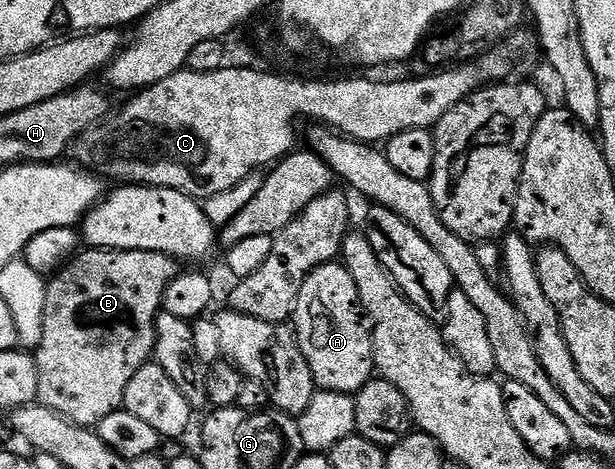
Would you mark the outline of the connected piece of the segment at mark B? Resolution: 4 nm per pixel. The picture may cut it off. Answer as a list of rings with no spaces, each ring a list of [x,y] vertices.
[[[85,249],[85,252],[83,251],[76,257],[69,259],[48,280],[45,289],[45,316],[43,317],[45,332],[43,333],[43,341],[35,349],[35,358],[39,369],[37,402],[42,407],[59,413],[65,419],[70,419],[75,425],[93,429],[96,428],[99,421],[103,421],[103,417],[107,417],[107,413],[115,413],[124,408],[127,385],[131,381],[131,377],[135,377],[135,373],[139,373],[139,369],[143,364],[150,362],[153,353],[153,342],[155,341],[157,317],[163,310],[167,285],[179,274],[179,263],[178,260],[172,259],[169,255],[151,253],[150,251],[103,251],[100,249]]]

